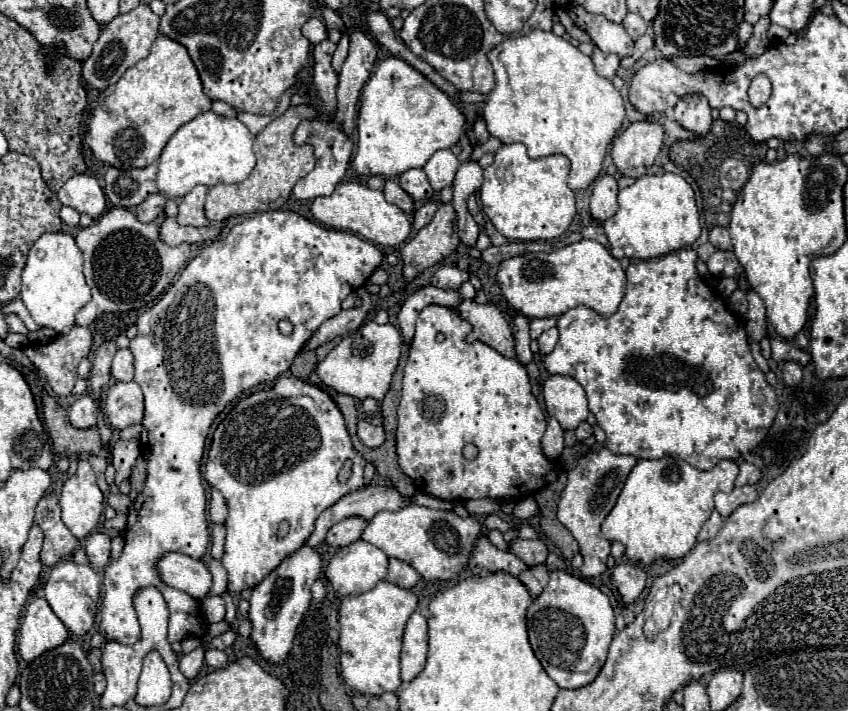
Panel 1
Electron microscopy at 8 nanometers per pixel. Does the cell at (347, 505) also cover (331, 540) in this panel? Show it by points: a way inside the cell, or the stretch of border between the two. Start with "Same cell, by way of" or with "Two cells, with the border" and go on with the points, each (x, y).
Two cells, with the border (323, 542), (328, 530), (334, 524), (346, 518), (357, 516), (367, 521)

